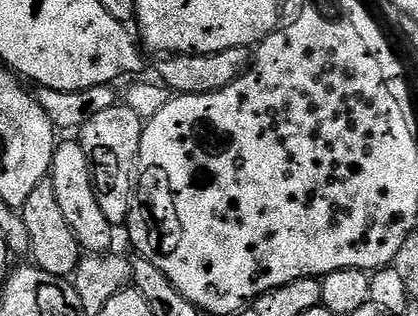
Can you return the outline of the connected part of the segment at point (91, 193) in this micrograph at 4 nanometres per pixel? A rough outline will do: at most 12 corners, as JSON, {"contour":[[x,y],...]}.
{"contour":[[80,141],[56,143],[51,181],[82,251],[114,249]]}

